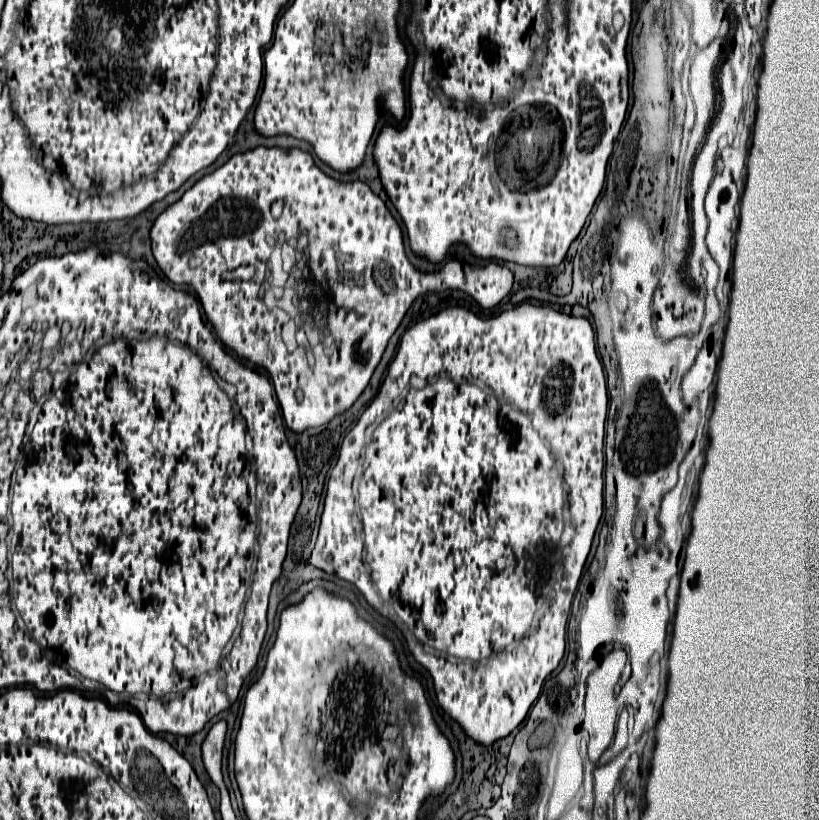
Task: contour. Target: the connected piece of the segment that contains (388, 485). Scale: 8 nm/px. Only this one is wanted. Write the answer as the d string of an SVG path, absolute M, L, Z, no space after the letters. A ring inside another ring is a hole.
M526 302L512 310L498 314L494 318L486 318L486 320L478 318L476 314L472 314L470 310L460 308L460 306L446 308L428 320L414 324L402 336L398 354L390 362L390 368L388 368L388 374L380 388L378 398L366 408L358 426L350 434L346 434L338 464L330 472L318 538L306 564L312 564L328 574L336 572L340 578L356 584L358 590L366 596L366 600L376 610L380 610L384 604L392 604L392 610L404 620L404 624L408 624L414 630L414 636L418 638L418 642L422 642L422 644L428 642L432 648L438 650L436 654L428 654L424 648L416 648L414 658L432 674L440 706L454 720L458 720L458 724L464 728L464 732L470 738L474 738L480 744L492 744L498 738L508 736L526 718L532 702L540 694L540 688L542 688L546 676L552 670L556 670L556 666L560 664L560 660L565 654L566 629L572 601L604 512L605 425L609 413L609 401L607 376L598 353L595 328L592 332L592 326L586 318L574 318L574 316L562 314L550 306L532 306ZM410 376L428 382L426 388L410 388ZM376 420L380 424L374 430L372 442L366 446L364 432ZM534 420L540 420L540 430L546 434L546 438L540 438L540 434L534 426ZM556 456L562 456L562 460L564 460L562 468L558 468L560 462L556 460ZM564 518L572 518L574 528L576 528L572 542L562 552L564 564L562 564L562 570L556 574L556 582L554 582L554 584L558 584L558 578L564 580L565 590L558 584L552 592L553 597L550 596L550 602L552 599L554 601L548 608L548 612L542 616L538 630L532 636L524 636L530 630L532 612L536 610L534 580L530 580L532 572L534 572L534 554L537 552L534 550L538 548L538 572L542 572L540 562L546 562L546 558L550 554L548 552L550 548L546 548L546 544L549 546L551 543L551 548L557 545L565 526ZM516 610L528 610L528 612L524 614L524 618L522 616L516 618ZM446 654L468 660L468 664L452 664L450 660L446 660Z

